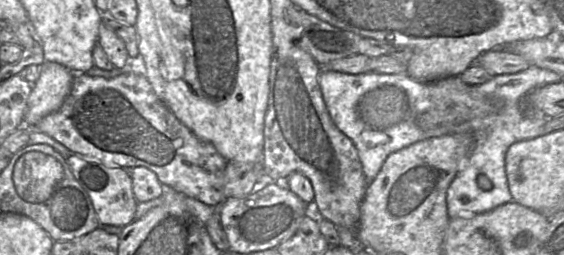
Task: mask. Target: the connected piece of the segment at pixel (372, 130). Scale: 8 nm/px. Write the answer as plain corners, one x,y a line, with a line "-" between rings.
321,70
319,73
319,84
320,84
320,89
322,92
322,96
323,96
326,108
328,110
328,113
329,113
332,121
343,134
345,134
348,138
350,138
352,140
352,142
354,143
354,145
358,151
358,156
361,161
363,173
368,182
368,185
376,177
376,175
381,170
384,162
389,157
389,155
391,155
392,153
395,153
396,151
398,151
402,148
405,148
409,145
412,145
412,144
419,142
421,140
424,140
424,139
428,139
428,138
432,138
432,137
439,137
439,136
447,135
447,134
457,134
457,133
452,133
450,124
438,126
437,128
430,130
430,131
424,131
418,127
418,125
416,124
416,117
420,112
422,112
428,108
428,104
430,102
430,93
429,93
429,84
430,83
425,83
425,82
415,80
415,79
411,78
407,73
380,74
380,73
376,73
374,71
370,71
367,73
353,75
353,74
336,72
336,71
332,71
332,70

